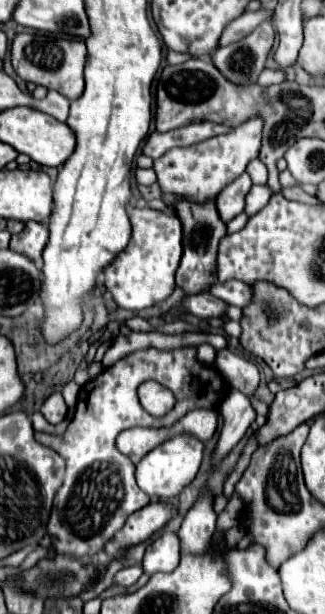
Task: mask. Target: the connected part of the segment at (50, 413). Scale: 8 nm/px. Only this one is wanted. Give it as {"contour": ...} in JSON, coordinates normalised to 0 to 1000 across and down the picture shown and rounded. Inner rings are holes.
{"contour":[[[169,638],[169,642],[157,642],[157,645],[138,651],[138,658],[126,661],[126,674],[138,678],[138,684],[145,684],[151,691],[182,691],[182,687],[200,681],[200,674],[206,674],[206,658],[200,658],[188,638]]]}

